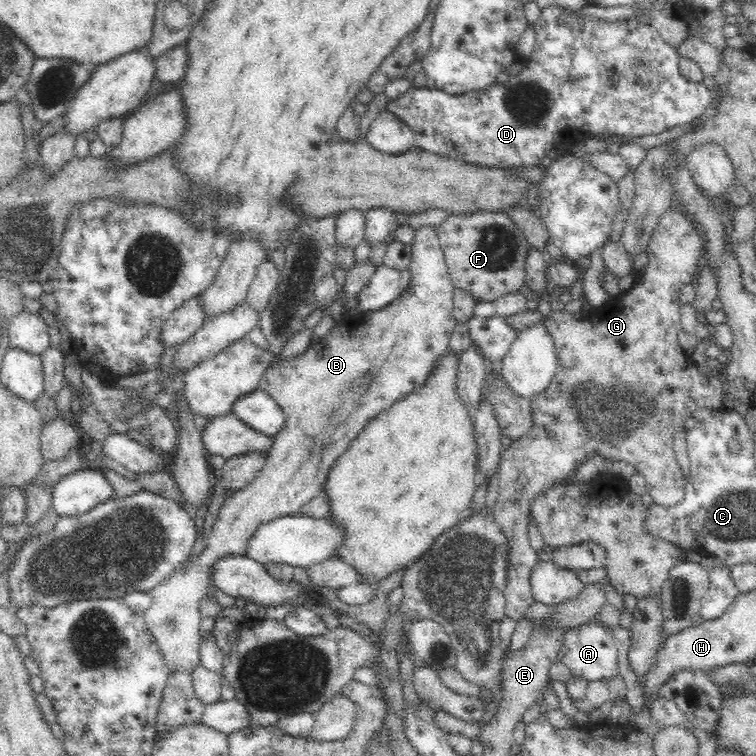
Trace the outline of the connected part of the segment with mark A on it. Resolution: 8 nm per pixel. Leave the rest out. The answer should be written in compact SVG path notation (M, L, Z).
M590 620L586 624L564 630L562 647L558 654L559 662L566 665L573 677L590 681L610 681L619 674L618 650L614 644L610 627Z

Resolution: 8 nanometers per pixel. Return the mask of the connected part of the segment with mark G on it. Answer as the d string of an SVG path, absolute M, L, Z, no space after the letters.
M673 207L658 221L658 225L654 230L646 251L649 261L645 269L636 274L634 283L629 290L622 291L615 298L609 298L601 308L594 309L587 317L573 317L561 308L555 307L554 311L544 318L547 331L553 338L557 352L556 372L554 372L554 376L552 376L552 380L550 380L548 386L544 386L542 390L530 396L530 430L528 430L524 436L514 440L508 448L503 448L501 451L501 460L496 476L500 490L492 511L494 524L498 525L498 530L502 531L502 536L506 537L505 616L509 617L511 620L517 622L522 619L524 610L535 601L531 591L530 577L534 566L536 566L536 563L542 558L541 554L537 553L532 548L529 541L528 524L530 524L530 520L532 519L530 512L532 501L534 497L542 492L542 490L546 490L547 487L552 486L552 484L560 480L572 477L575 470L578 470L579 463L584 459L599 455L600 457L604 457L608 462L618 460L628 462L628 464L631 464L635 468L635 472L644 476L647 484L647 493L653 498L654 504L670 508L671 506L677 505L685 497L687 481L684 479L684 476L682 476L682 470L680 470L675 451L673 450L673 435L679 429L684 428L686 420L693 416L693 412L696 408L710 408L712 410L723 409L723 397L725 396L722 389L722 380L717 377L717 372L705 379L704 375L694 366L694 363L691 363L688 354L680 347L678 341L678 331L681 330L680 309L682 307L679 292L685 284L691 283L692 280L694 280L693 276L698 269L697 263L699 259L703 257L703 251L703 239L699 232L697 232L696 227L692 226L692 222L690 222L690 219L688 219L684 213L676 207Z

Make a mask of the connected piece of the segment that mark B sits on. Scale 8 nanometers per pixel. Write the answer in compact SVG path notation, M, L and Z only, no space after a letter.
M434 227L417 228L415 230L415 237L412 245L412 260L409 264L409 269L412 270L413 282L408 289L405 290L404 294L396 301L392 302L385 308L374 310L374 311L360 311L356 316L352 314L348 316L345 314L342 320L338 321L328 331L326 336L321 339L312 338L310 344L306 348L305 352L298 354L290 359L278 359L270 365L262 375L262 380L259 382L259 389L268 393L277 403L281 406L282 412L285 414L285 428L282 429L276 436L276 442L274 442L274 448L267 454L267 459L262 470L258 472L256 478L250 481L243 489L230 493L224 502L222 503L218 518L216 518L214 524L212 524L212 532L208 534L204 544L204 550L196 556L196 560L192 562L184 562L180 565L170 576L167 576L158 586L155 586L151 591L152 604L148 610L145 610L144 617L145 623L147 624L148 630L152 633L154 641L159 648L159 653L162 654L163 662L167 666L167 670L170 674L189 674L191 675L197 668L198 665L202 664L200 659L200 646L202 631L200 630L200 622L202 622L202 615L200 612L200 600L207 597L207 592L210 587L213 586L213 566L218 561L223 560L226 557L232 556L244 556L246 555L247 542L250 540L251 535L255 533L255 530L264 523L274 520L281 516L293 515L299 512L300 508L310 502L314 498L315 494L319 494L323 490L323 483L326 482L326 474L330 470L330 466L335 460L348 450L349 445L355 440L361 430L372 420L378 413L383 410L390 408L394 402L401 398L408 397L410 393L415 390L422 388L425 385L426 380L432 374L434 366L440 361L441 356L448 353L449 342L451 334L454 332L454 327L457 325L457 321L453 316L453 284L450 280L447 272L446 263L444 263L444 257L442 254L442 248L439 244L438 236L435 234Z

